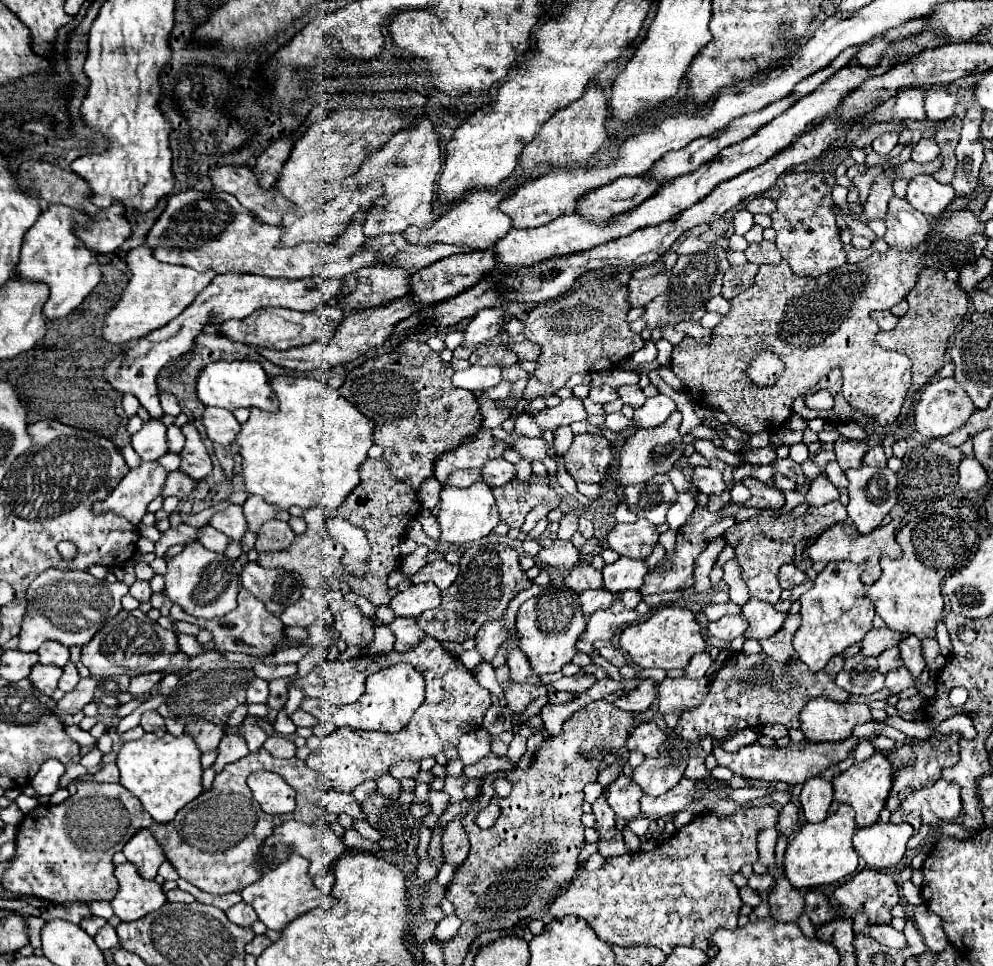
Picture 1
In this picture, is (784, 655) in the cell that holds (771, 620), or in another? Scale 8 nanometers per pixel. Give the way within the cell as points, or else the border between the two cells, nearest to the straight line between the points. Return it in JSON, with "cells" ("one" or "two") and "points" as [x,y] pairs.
{"cells":"two","points":[[759,640],[767,639],[768,637],[775,635],[782,628],[784,621],[786,621],[786,617],[788,617],[788,615],[790,614]]}

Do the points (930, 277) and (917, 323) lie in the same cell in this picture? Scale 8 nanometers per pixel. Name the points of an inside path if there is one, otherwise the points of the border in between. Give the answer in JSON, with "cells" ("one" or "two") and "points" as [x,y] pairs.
{"cells":"one","points":[[921,290],[923,319]]}

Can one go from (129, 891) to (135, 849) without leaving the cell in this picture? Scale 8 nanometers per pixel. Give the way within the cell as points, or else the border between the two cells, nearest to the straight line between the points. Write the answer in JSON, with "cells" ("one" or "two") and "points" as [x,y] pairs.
{"cells":"two","points":[[128,862],[136,865],[136,867],[138,868],[138,873],[140,873],[140,875],[144,879],[154,880]]}

